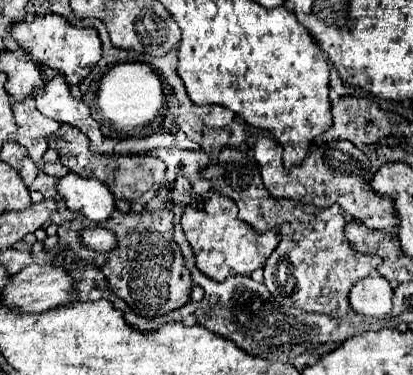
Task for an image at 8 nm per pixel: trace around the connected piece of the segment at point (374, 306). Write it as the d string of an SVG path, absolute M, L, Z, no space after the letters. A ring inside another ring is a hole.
M372 274L362 278L350 290L350 306L354 312L364 316L384 318L392 308L394 286L380 274Z

